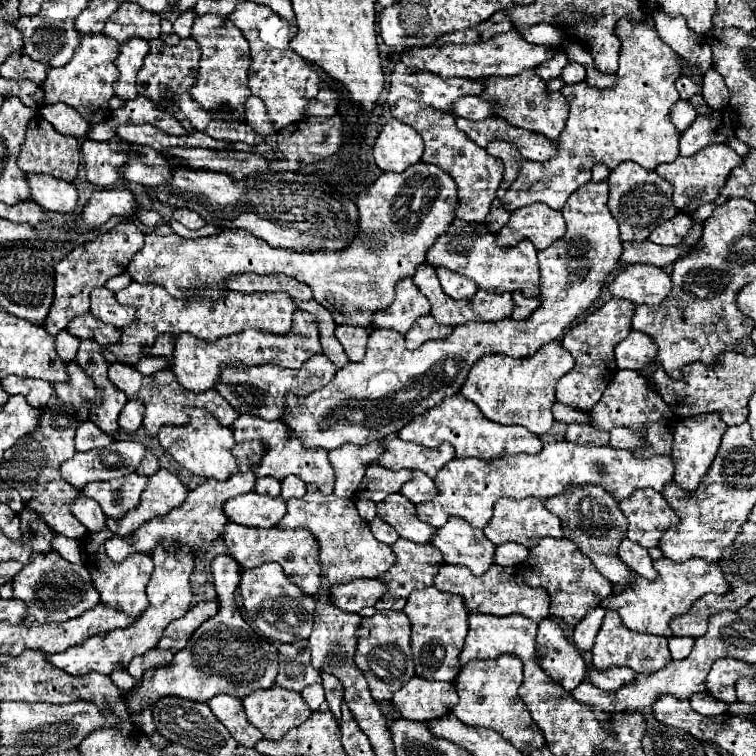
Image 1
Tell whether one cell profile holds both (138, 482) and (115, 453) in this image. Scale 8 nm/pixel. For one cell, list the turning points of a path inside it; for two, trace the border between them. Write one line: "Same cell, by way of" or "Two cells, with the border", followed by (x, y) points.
Two cells, with the border (81, 492), (83, 487), (91, 481), (120, 479), (125, 475), (135, 472)

